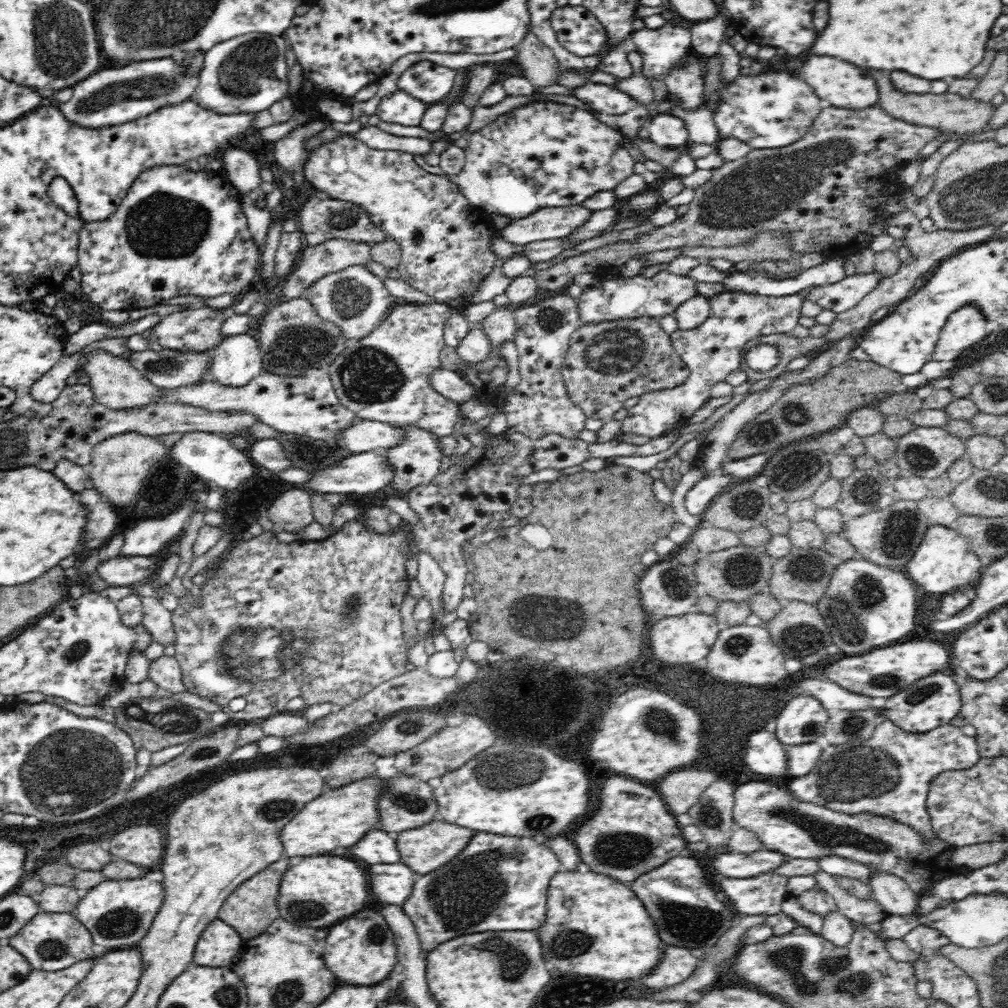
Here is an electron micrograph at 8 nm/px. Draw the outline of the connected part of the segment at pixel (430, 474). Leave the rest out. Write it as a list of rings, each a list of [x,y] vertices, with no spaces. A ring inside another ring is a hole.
[[[414,423],[394,425],[393,427],[401,430],[401,434],[403,434],[399,440],[400,444],[379,450],[379,453],[386,457],[388,469],[392,471],[392,480],[386,488],[389,496],[405,498],[410,490],[432,484],[440,476],[440,467],[444,464],[445,455],[441,449],[440,439],[428,429]]]

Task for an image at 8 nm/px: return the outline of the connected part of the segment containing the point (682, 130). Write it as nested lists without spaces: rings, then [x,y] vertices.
[[[669,114],[656,115],[650,128],[653,131],[653,143],[662,148],[680,148],[690,144],[686,123],[678,117]]]

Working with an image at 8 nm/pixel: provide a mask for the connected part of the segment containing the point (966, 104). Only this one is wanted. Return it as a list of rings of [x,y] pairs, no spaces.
[[[866,69],[867,75],[876,80],[880,98],[877,105],[881,107],[890,117],[904,122],[920,125],[921,127],[934,127],[937,130],[948,133],[965,135],[976,133],[992,118],[994,107],[990,102],[984,103],[975,99],[964,99],[954,93],[942,94],[908,94],[898,90],[888,74],[882,74],[880,70]]]

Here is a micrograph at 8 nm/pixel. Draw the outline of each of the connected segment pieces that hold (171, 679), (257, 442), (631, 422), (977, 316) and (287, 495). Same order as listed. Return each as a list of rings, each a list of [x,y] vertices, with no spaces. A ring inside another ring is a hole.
[[[166,655],[149,661],[147,680],[151,680],[164,692],[179,693],[185,688],[181,677],[181,668],[175,656]]]
[[[264,438],[251,440],[250,448],[246,454],[257,468],[267,468],[268,470],[280,472],[284,468],[292,468],[290,460],[286,460],[282,447],[276,439]]]
[[[730,290],[716,293],[707,299],[710,314],[699,327],[678,329],[669,334],[671,345],[690,370],[688,380],[676,388],[640,395],[637,404],[629,408],[626,416],[621,419],[619,433],[654,438],[686,425],[711,398],[710,388],[718,382],[724,382],[730,372],[739,368],[742,352],[744,354],[746,351],[745,344],[749,340],[767,334],[790,333],[799,325],[798,318],[804,300],[796,294],[762,296]]]
[[[976,303],[963,304],[951,312],[933,350],[933,362],[949,366],[964,350],[986,336],[988,322]]]
[[[295,488],[276,497],[268,508],[268,517],[284,531],[300,530],[315,519],[308,490]]]

